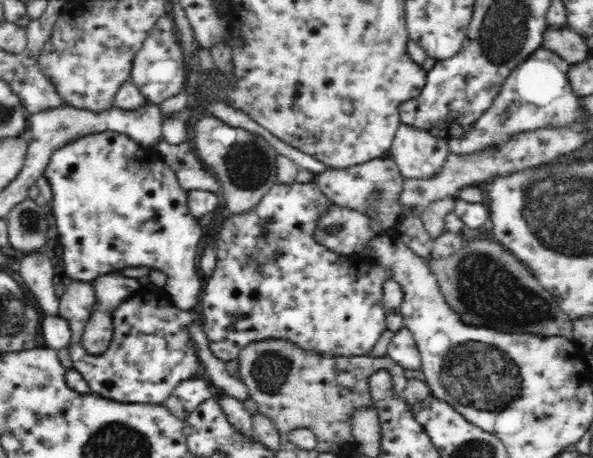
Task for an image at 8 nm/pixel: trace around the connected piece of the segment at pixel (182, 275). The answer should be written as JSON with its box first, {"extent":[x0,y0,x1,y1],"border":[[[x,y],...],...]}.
{"extent":[43,130,204,310],"border":[[[102,130],[99,133],[85,134],[83,137],[78,137],[75,141],[71,141],[63,147],[57,148],[49,159],[49,163],[43,173],[45,178],[51,184],[51,215],[55,226],[53,231],[59,231],[57,238],[63,243],[63,263],[65,263],[66,278],[68,281],[77,279],[77,281],[93,282],[97,277],[108,276],[113,274],[113,271],[124,270],[127,267],[149,267],[159,270],[167,275],[167,283],[165,285],[167,293],[173,297],[173,304],[183,310],[191,310],[201,301],[203,295],[202,287],[204,278],[195,269],[195,258],[197,257],[197,246],[203,237],[203,229],[198,223],[195,216],[189,212],[187,205],[188,190],[184,190],[179,183],[176,173],[163,161],[161,154],[154,146],[145,147],[142,144],[133,141],[125,134],[115,132],[113,130]]]}

